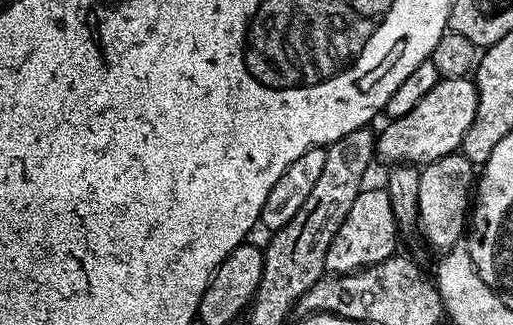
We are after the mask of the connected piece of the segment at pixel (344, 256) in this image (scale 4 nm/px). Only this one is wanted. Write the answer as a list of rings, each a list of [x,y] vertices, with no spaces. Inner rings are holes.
[[[367,187],[358,195],[356,202],[352,202],[352,210],[344,218],[340,230],[332,238],[332,246],[328,246],[326,255],[327,273],[343,276],[349,272],[359,272],[373,264],[384,262],[389,256],[395,255],[400,229],[394,221],[394,211],[390,194],[385,187]]]

